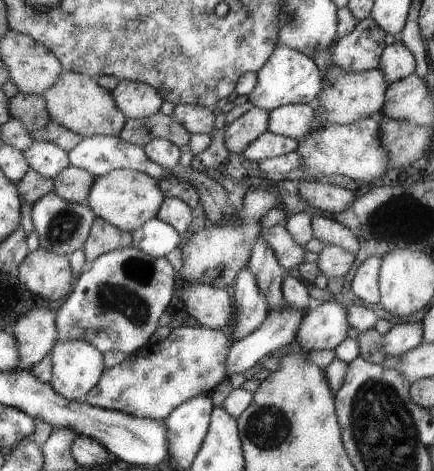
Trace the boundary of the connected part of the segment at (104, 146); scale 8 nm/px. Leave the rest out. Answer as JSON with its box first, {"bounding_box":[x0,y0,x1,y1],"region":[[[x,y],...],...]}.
{"bounding_box":[69,135,172,181],"region":[[[93,135],[84,137],[84,139],[74,146],[69,152],[70,166],[87,169],[95,178],[106,175],[115,169],[131,169],[140,173],[155,177],[158,181],[172,176],[169,169],[160,167],[146,155],[146,151],[139,145],[127,143],[121,137],[112,137],[111,135]]]}

